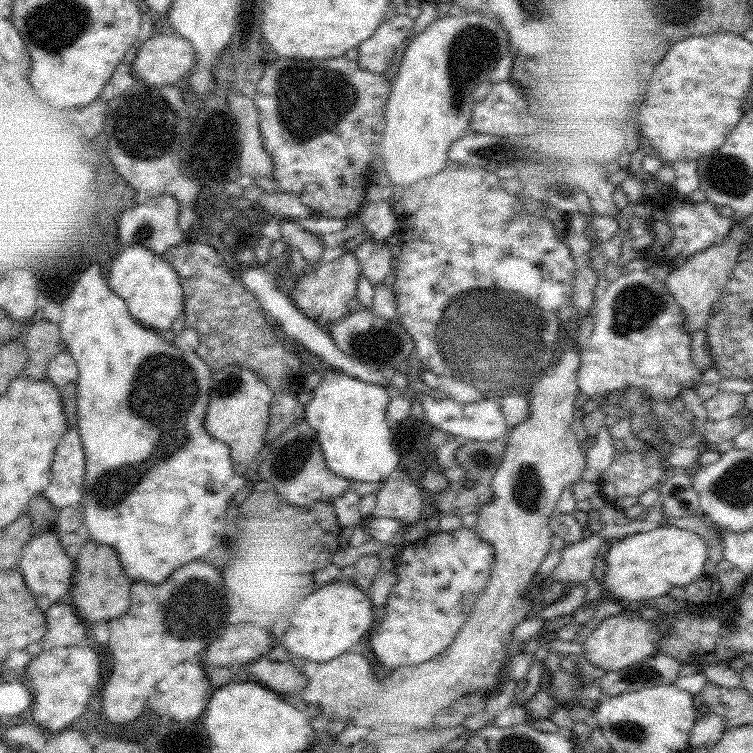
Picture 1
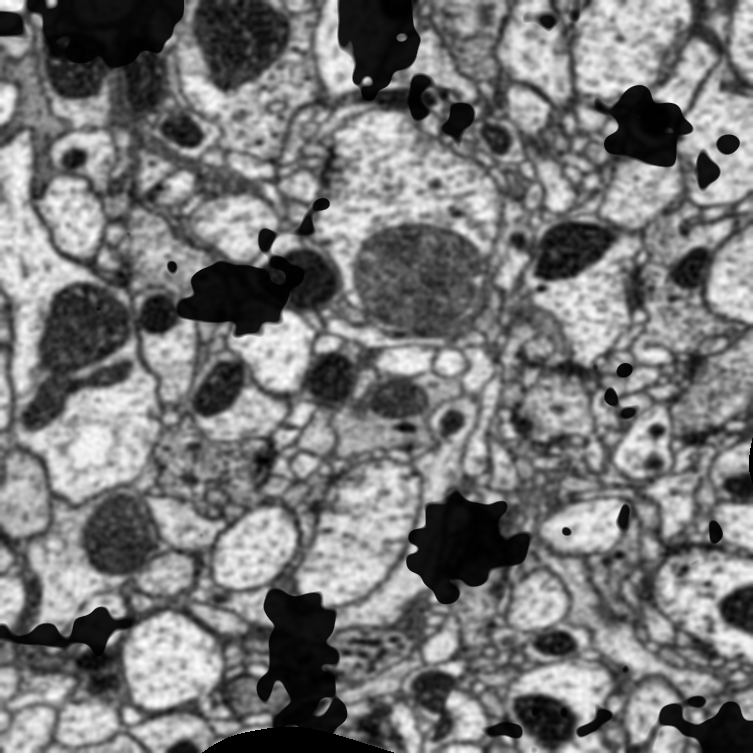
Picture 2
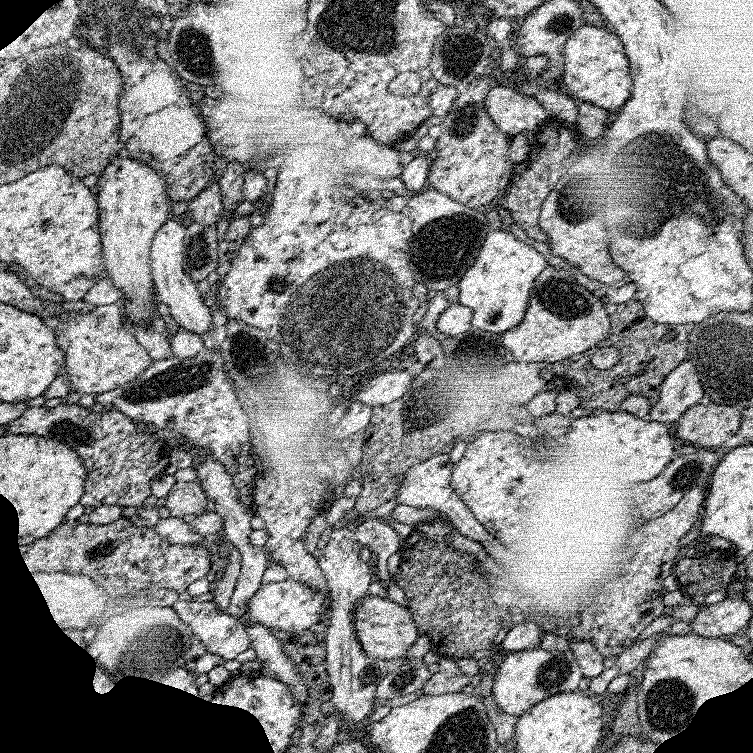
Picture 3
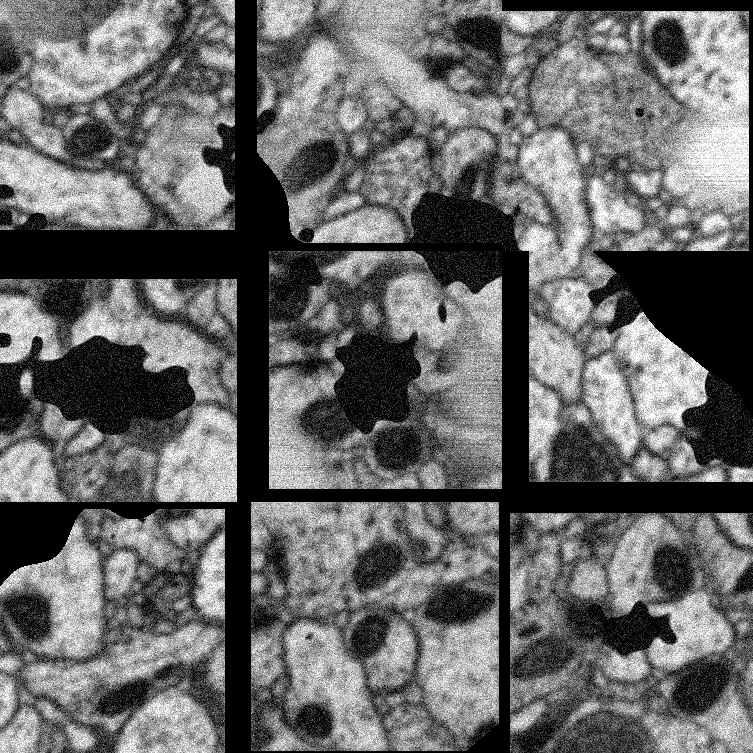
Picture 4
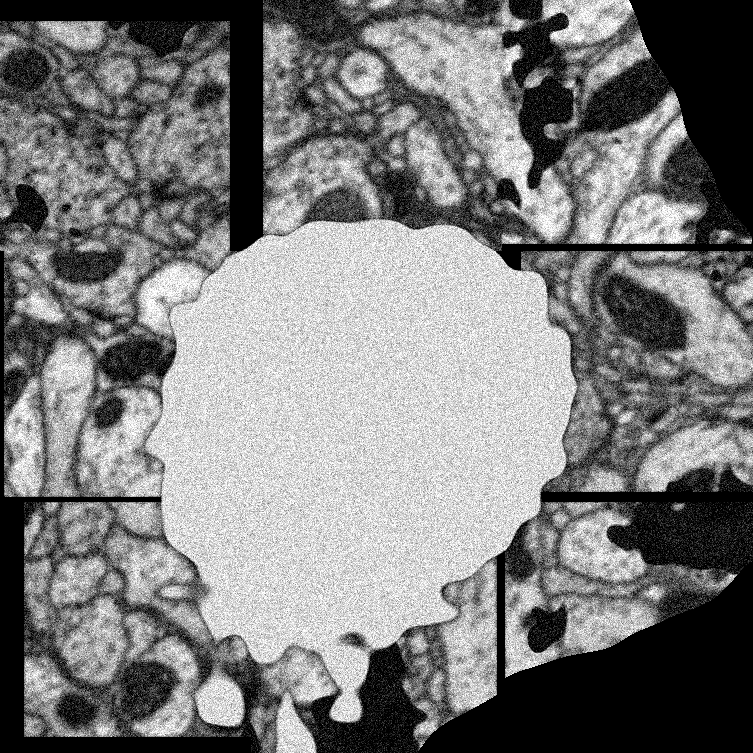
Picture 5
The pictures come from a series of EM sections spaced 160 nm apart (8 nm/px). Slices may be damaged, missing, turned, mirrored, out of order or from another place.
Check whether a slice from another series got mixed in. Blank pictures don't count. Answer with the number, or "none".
none

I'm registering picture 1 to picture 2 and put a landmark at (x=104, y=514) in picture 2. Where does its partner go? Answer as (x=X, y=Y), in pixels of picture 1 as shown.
(x=181, y=571)

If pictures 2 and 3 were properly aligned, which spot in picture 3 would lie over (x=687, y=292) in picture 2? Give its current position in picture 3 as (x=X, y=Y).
(x=104, y=461)

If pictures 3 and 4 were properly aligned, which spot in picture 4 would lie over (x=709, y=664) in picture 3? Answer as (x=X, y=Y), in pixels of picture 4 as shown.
(x=65, y=568)

